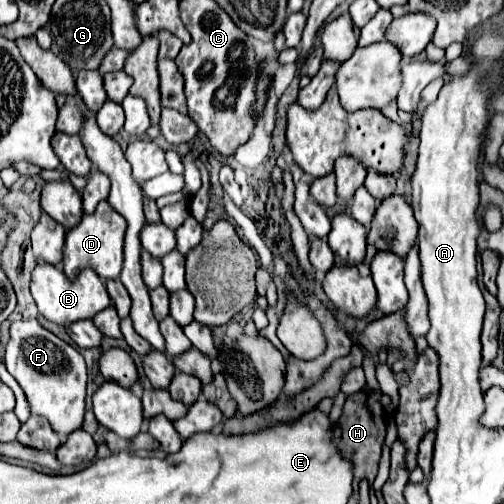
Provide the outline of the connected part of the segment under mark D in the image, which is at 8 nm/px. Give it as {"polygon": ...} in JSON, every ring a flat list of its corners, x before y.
{"polygon":[[101,201,91,215,83,215,81,223,67,231,65,235,65,249,63,249,63,271,69,279,75,279,77,273,85,267,91,267,101,279,117,279,121,273,123,261,123,239,125,239,125,219,115,213,115,209]]}

